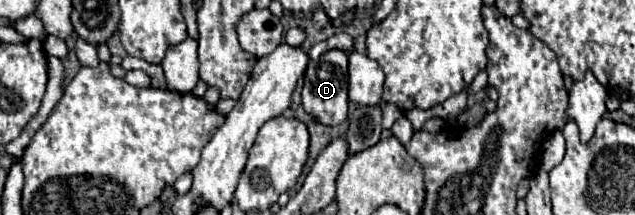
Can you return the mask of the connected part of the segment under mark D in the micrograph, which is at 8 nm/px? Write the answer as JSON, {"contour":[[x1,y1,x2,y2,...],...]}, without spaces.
{"contour":[[331,49,319,57,319,63,309,65,309,75,305,75,303,85,303,107,309,115,319,119,325,125,339,125,347,119,347,53,339,49]]}

